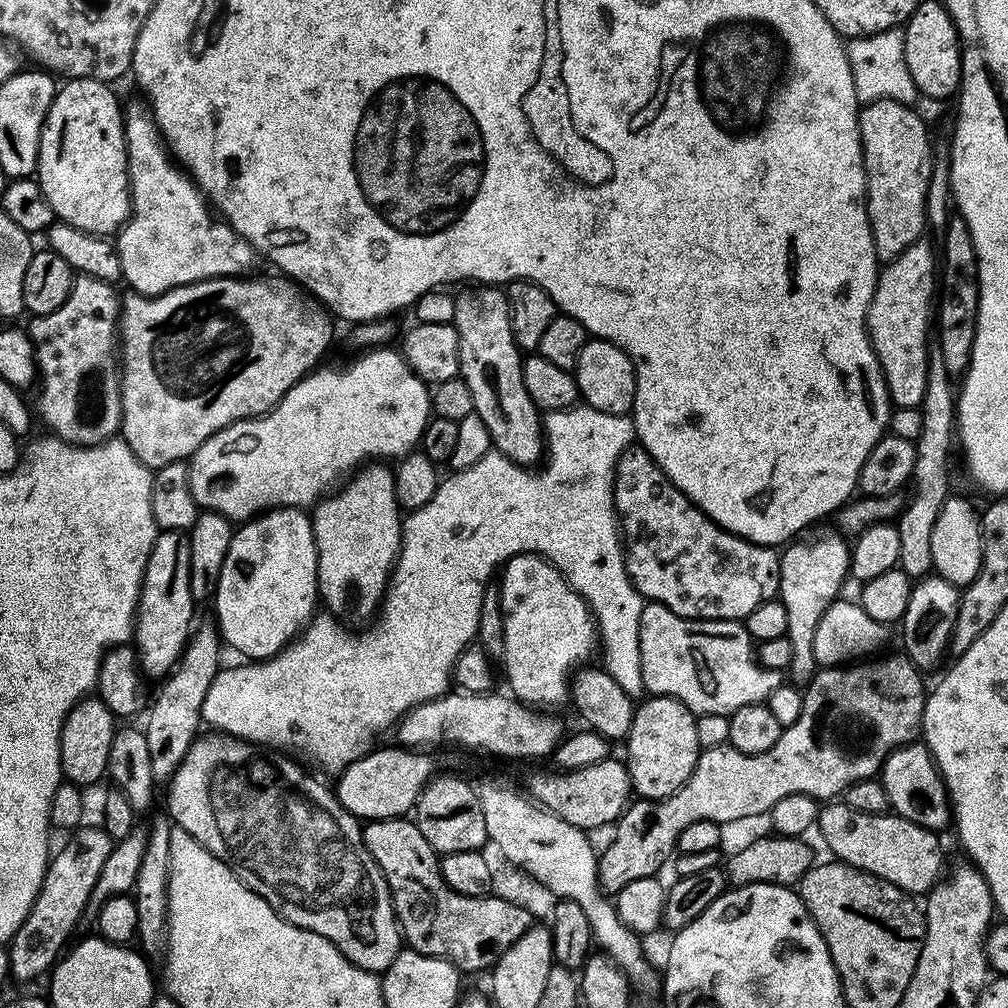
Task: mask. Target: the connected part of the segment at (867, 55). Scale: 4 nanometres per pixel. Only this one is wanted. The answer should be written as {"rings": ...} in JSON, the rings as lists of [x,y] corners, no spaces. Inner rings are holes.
{"rings":[[[903,27],[887,28],[869,36],[849,39],[846,51],[857,101],[897,100],[899,104],[909,106],[917,103],[915,100],[918,100],[918,93],[914,86],[914,78],[910,78],[910,70],[906,70]]]}

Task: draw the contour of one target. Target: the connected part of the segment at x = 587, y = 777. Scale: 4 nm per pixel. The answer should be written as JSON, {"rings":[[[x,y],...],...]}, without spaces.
{"rings":[[[614,758],[558,775],[530,777],[526,792],[540,807],[549,808],[558,818],[570,822],[570,826],[593,830],[603,824],[611,825],[620,819],[620,813],[629,803],[628,770],[621,761],[619,764]]]}

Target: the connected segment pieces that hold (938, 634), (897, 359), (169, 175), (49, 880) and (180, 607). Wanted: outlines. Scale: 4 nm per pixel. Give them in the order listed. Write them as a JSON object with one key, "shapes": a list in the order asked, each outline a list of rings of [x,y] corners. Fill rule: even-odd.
{"shapes":[[[[935,574],[919,577],[913,583],[910,602],[906,602],[906,614],[899,621],[898,629],[904,635],[904,648],[909,660],[921,670],[932,668],[950,648],[954,622],[960,605],[961,589]]],[[[921,238],[898,258],[879,269],[876,289],[868,307],[868,339],[872,342],[891,403],[898,408],[920,408],[928,372],[928,327],[934,324],[934,297],[938,292],[938,256]]],[[[132,104],[129,108],[127,105],[124,122],[132,211],[114,240],[124,271],[123,283],[128,283],[132,287],[129,289],[135,290],[141,296],[161,296],[163,292],[183,284],[212,280],[216,276],[243,277],[251,273],[252,263],[258,260],[258,253],[227,222],[214,215],[195,180],[170,155],[151,111],[141,104]]],[[[81,826],[71,833],[68,845],[60,853],[53,855],[48,862],[48,869],[44,875],[44,881],[40,887],[38,898],[16,935],[10,941],[10,962],[12,963],[12,980],[28,984],[31,980],[36,980],[40,975],[47,973],[61,959],[65,951],[64,943],[72,936],[72,931],[80,922],[84,911],[90,908],[92,891],[98,882],[98,874],[102,874],[102,866],[106,866],[106,858],[110,858],[110,850],[114,841],[103,826],[88,828]]],[[[161,531],[150,550],[150,558],[146,562],[144,580],[140,583],[140,600],[136,604],[136,622],[134,625],[134,647],[140,657],[140,667],[145,677],[160,676],[164,678],[177,667],[184,655],[184,645],[188,643],[194,628],[192,620],[194,601],[190,594],[190,546],[188,536],[178,532]]]]}

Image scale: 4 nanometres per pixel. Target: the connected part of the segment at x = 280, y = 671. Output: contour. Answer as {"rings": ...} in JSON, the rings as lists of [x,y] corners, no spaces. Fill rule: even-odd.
{"rings":[[[573,406],[571,408],[563,409],[559,412],[550,412],[547,413],[543,417],[542,423],[544,425],[544,439],[546,441],[546,459],[543,461],[542,467],[539,470],[533,470],[531,467],[515,464],[513,460],[510,458],[506,458],[501,454],[501,452],[490,450],[486,453],[486,455],[481,458],[478,462],[474,462],[474,466],[470,466],[469,468],[461,468],[459,470],[453,471],[451,474],[453,476],[444,476],[441,479],[440,485],[436,487],[436,493],[434,494],[434,498],[430,498],[430,502],[426,502],[426,506],[422,506],[421,508],[411,509],[403,517],[402,527],[400,530],[400,552],[396,555],[396,566],[392,570],[392,579],[388,581],[387,589],[384,593],[383,601],[378,609],[378,615],[375,617],[373,626],[369,632],[360,632],[355,636],[352,631],[349,630],[341,621],[337,620],[335,616],[331,614],[323,614],[324,616],[320,616],[321,614],[313,615],[312,619],[308,621],[303,632],[300,633],[299,636],[296,637],[295,640],[292,641],[291,644],[286,645],[280,652],[277,652],[275,656],[270,656],[266,660],[262,660],[259,662],[240,662],[244,664],[240,664],[237,668],[232,668],[229,670],[221,670],[216,677],[214,678],[214,682],[210,686],[210,690],[208,691],[208,703],[206,705],[206,720],[213,724],[213,729],[219,730],[221,733],[235,736],[241,740],[247,740],[249,742],[257,742],[263,744],[262,742],[268,742],[270,744],[278,744],[284,748],[297,748],[300,752],[305,752],[306,755],[309,756],[310,759],[313,760],[316,764],[321,764],[322,767],[325,768],[328,772],[333,772],[333,774],[339,774],[344,771],[344,768],[347,767],[348,764],[353,764],[358,757],[360,757],[363,753],[369,751],[372,739],[375,738],[379,732],[384,732],[391,729],[393,726],[399,724],[400,720],[403,719],[405,715],[413,708],[418,707],[420,704],[426,703],[428,700],[438,699],[440,696],[443,696],[445,693],[449,691],[450,685],[453,683],[452,678],[452,667],[456,665],[456,659],[460,657],[462,654],[462,650],[467,648],[469,644],[473,643],[477,639],[477,603],[483,596],[483,590],[490,581],[493,579],[492,571],[499,569],[501,565],[507,562],[511,556],[518,556],[521,554],[536,554],[536,553],[544,553],[549,554],[548,552],[552,552],[552,556],[550,555],[550,562],[554,565],[555,568],[560,571],[561,576],[564,577],[565,580],[568,581],[568,585],[573,588],[583,598],[586,603],[588,603],[588,611],[592,613],[595,621],[596,627],[598,629],[598,640],[602,645],[602,652],[604,648],[604,661],[602,661],[602,667],[605,672],[611,674],[614,678],[614,682],[618,682],[618,686],[622,686],[622,690],[626,692],[628,696],[633,698],[639,697],[639,692],[643,693],[645,691],[644,679],[642,678],[642,662],[640,661],[640,619],[642,618],[642,610],[645,606],[645,599],[641,596],[640,592],[637,588],[632,584],[631,578],[628,576],[628,571],[626,570],[626,566],[624,565],[624,550],[622,547],[622,533],[620,531],[620,525],[618,523],[618,517],[616,515],[616,507],[614,506],[614,502],[612,501],[612,483],[614,482],[614,474],[616,473],[616,459],[623,454],[625,450],[630,447],[634,440],[634,425],[629,419],[628,416],[615,416],[614,414],[602,414],[598,410],[594,410],[593,408],[589,408],[587,406]]]}

